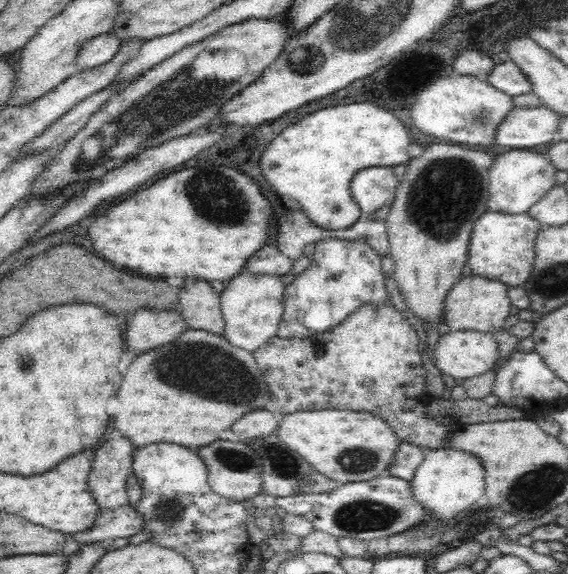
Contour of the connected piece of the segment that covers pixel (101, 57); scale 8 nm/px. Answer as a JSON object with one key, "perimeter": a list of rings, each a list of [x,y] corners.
{"perimeter":[[[106,32],[86,40],[76,56],[78,69],[92,69],[109,62],[118,53],[120,44],[120,38],[114,32]]]}

